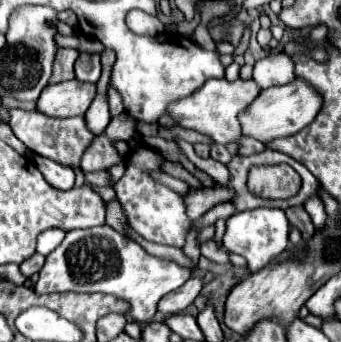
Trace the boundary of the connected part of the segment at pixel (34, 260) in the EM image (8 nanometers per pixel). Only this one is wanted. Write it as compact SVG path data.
M34 254L32 258L28 258L26 262L20 264L20 270L22 270L22 274L24 274L26 278L30 278L32 274L36 274L36 272L42 268L42 264L44 264L44 256Z

